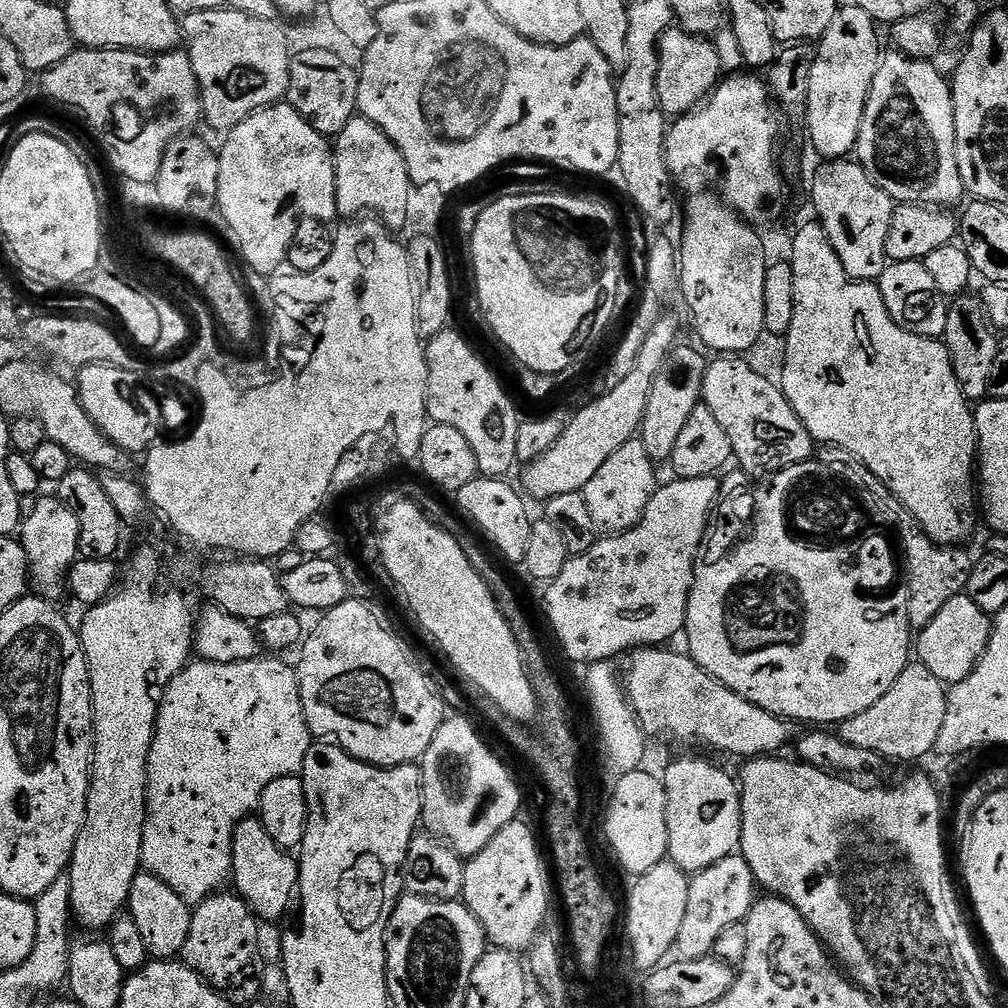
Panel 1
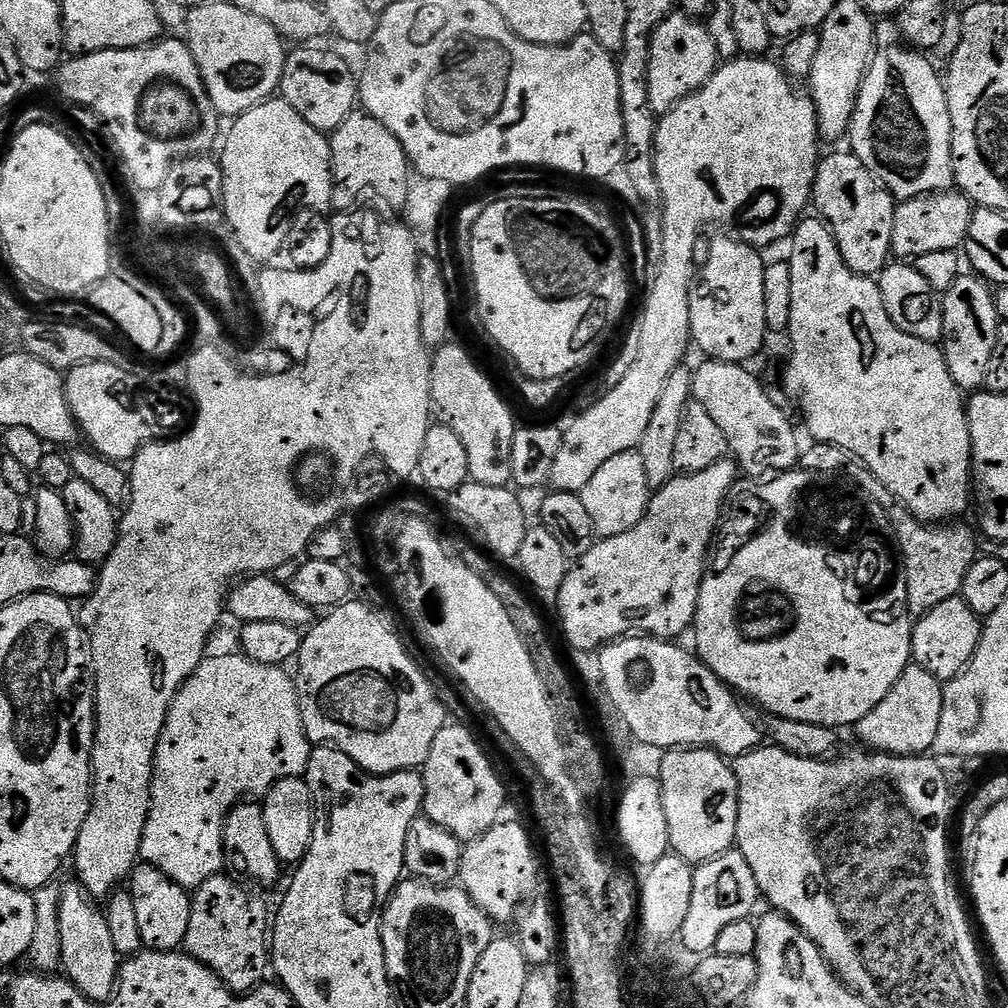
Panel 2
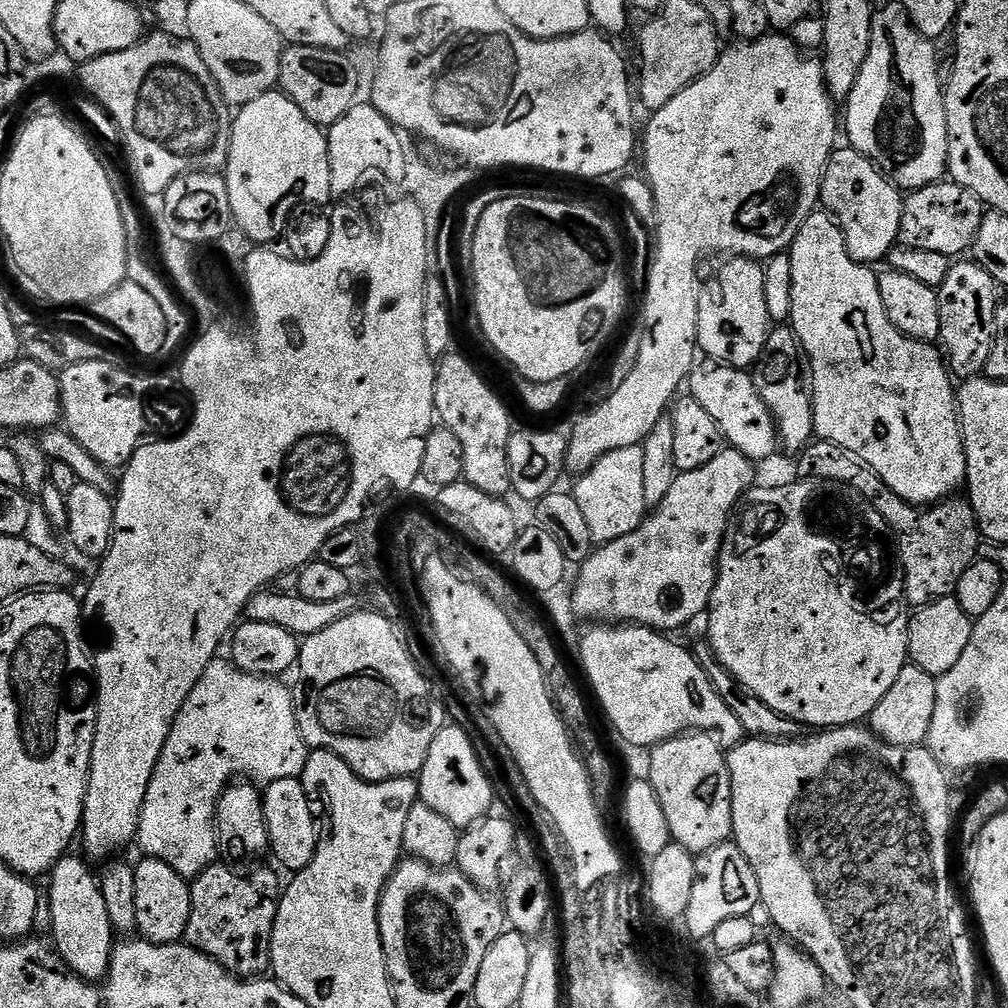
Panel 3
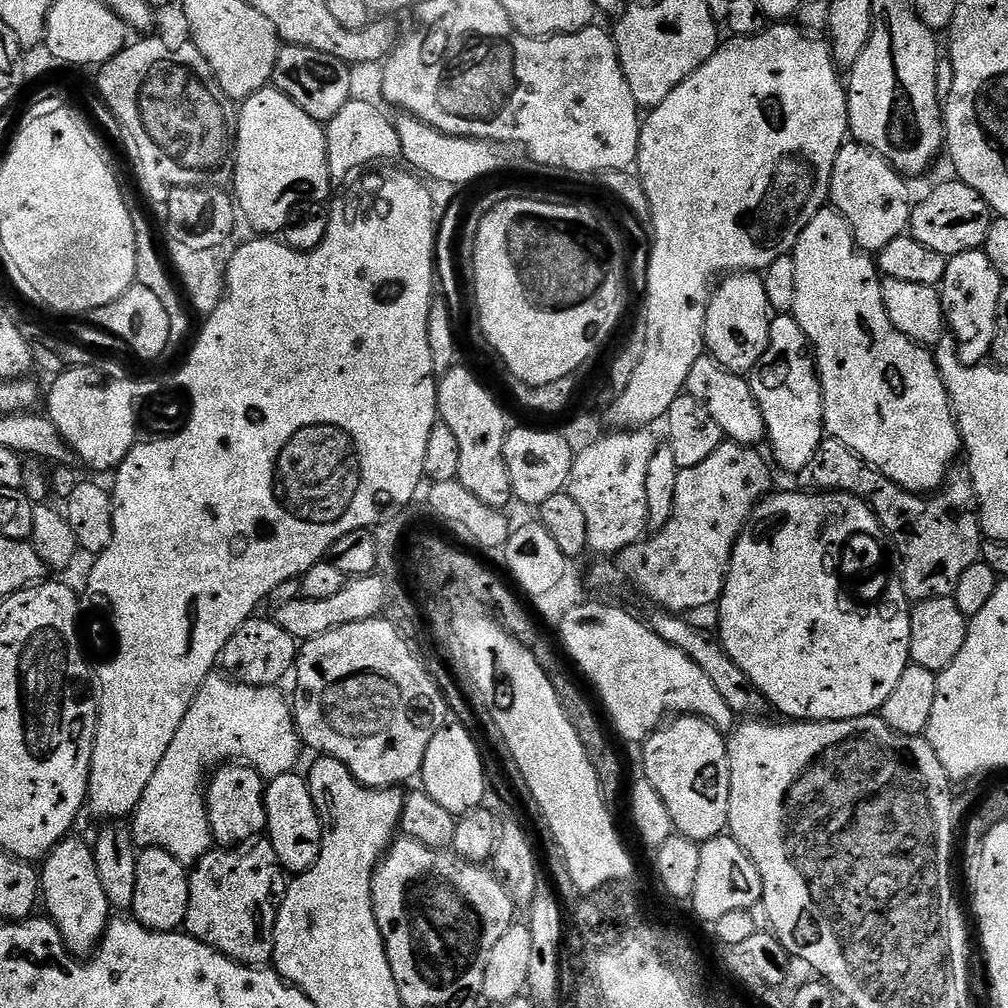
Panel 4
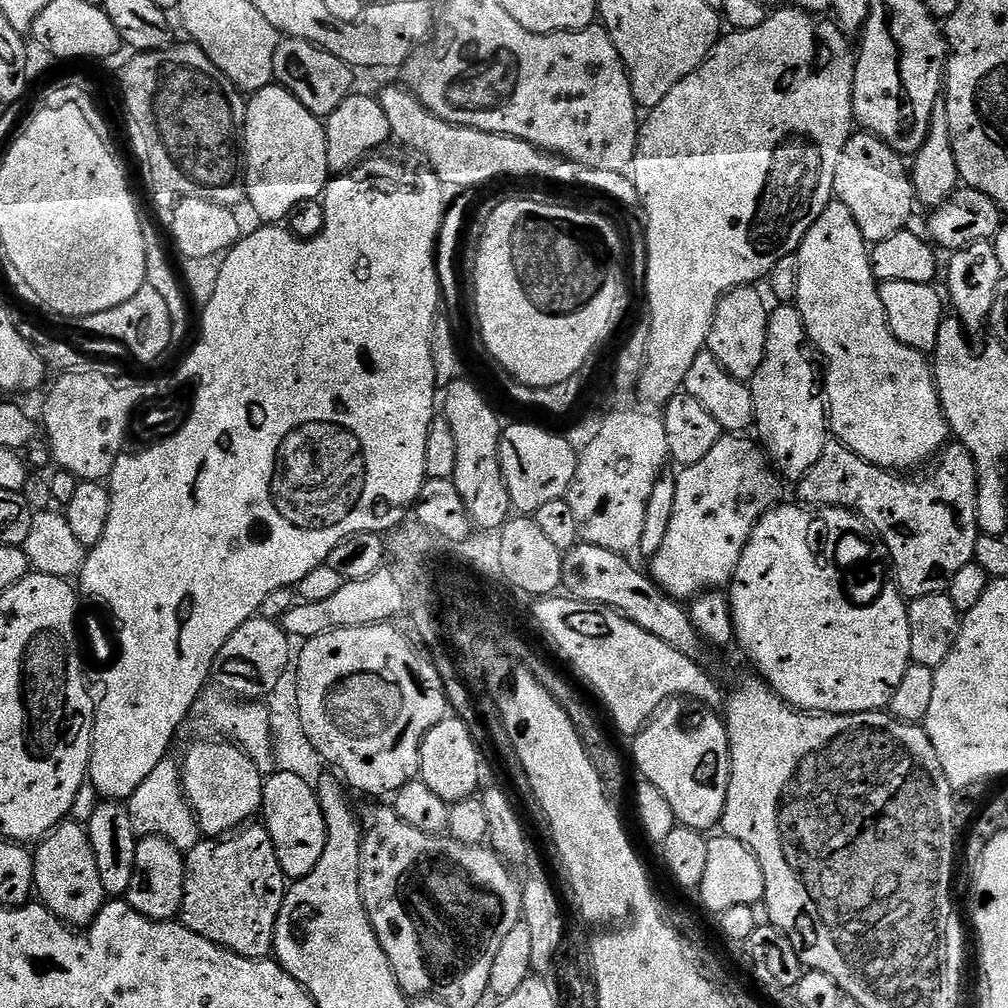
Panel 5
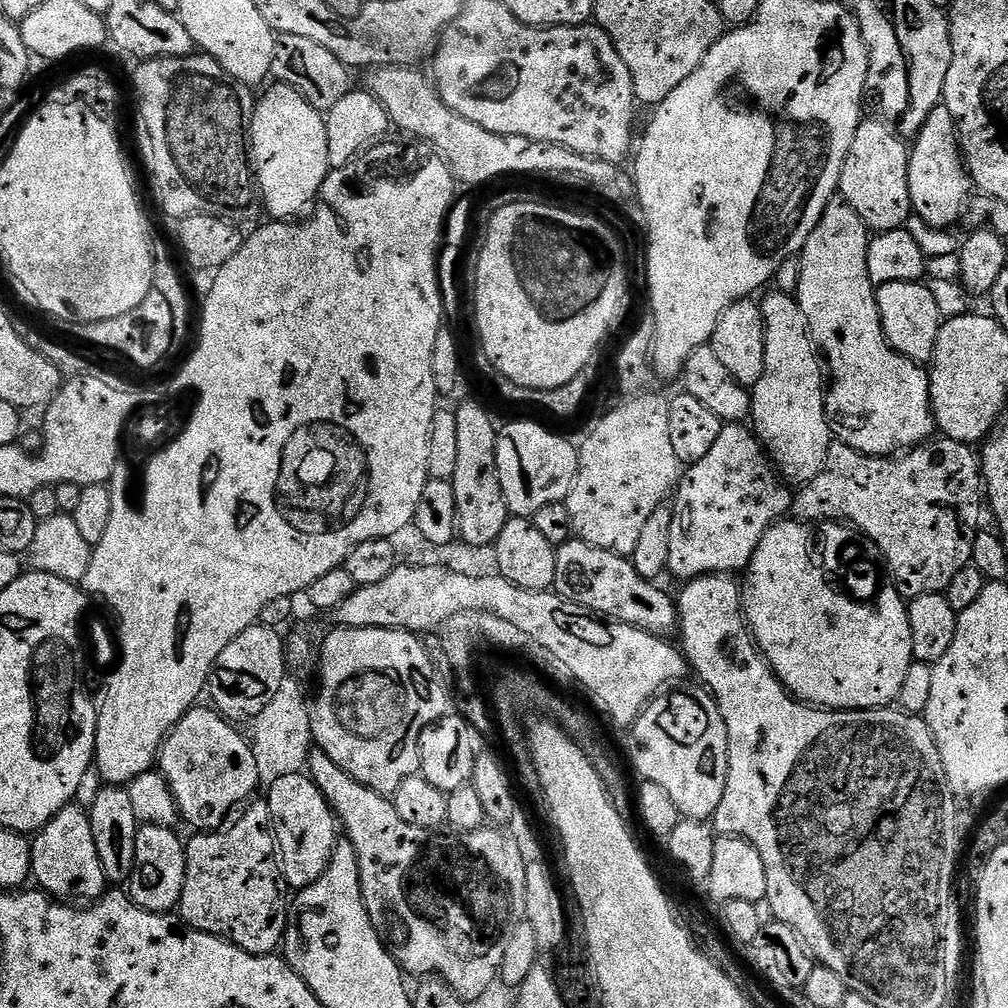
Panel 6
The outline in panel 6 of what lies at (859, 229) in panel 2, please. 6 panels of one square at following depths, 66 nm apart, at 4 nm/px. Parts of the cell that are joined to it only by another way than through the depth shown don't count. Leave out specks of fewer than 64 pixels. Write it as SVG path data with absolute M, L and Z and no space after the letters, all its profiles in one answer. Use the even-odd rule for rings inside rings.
M861 119L858 134L854 134L854 142L850 142L850 154L846 154L846 162L842 166L838 189L839 195L847 200L873 233L905 227L909 223L908 216L913 215L908 185L909 145L891 124L875 119Z

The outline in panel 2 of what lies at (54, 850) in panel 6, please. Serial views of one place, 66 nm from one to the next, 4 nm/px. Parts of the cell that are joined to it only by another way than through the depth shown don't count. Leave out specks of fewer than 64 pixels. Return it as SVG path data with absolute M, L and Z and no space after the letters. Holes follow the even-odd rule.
M79 882L71 883L68 885L65 883L60 889L58 906L58 934L62 936L60 968L67 980L87 1000L97 1002L111 1000L112 993L116 991L122 958L114 950L110 926L106 926L101 905Z

